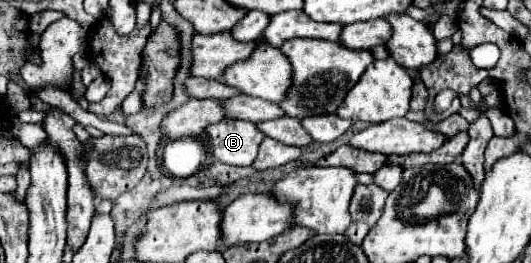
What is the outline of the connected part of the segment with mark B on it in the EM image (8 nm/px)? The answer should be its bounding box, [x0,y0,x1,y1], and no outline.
[205,119,265,165]

